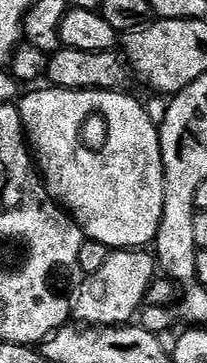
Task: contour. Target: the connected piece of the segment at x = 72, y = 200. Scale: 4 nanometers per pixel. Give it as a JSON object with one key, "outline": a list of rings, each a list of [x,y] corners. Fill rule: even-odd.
{"outline":[[[47,89],[27,91],[19,99],[18,109],[49,196],[72,215],[85,238],[98,240],[112,250],[134,250],[155,243],[164,211],[164,161],[160,132],[150,122],[145,103],[119,90]]]}

